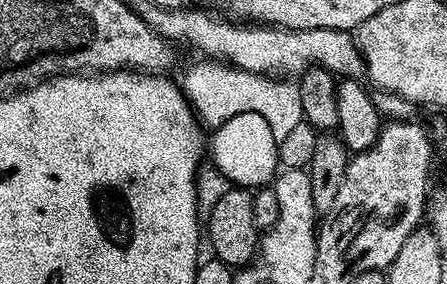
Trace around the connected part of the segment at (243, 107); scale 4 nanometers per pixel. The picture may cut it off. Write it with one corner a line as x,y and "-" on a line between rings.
203,63
207,64
193,64
186,70
183,91
198,121
206,129
217,128
223,122
248,112
267,118
267,126
271,126
271,134
278,142
285,142
297,127
302,127
305,119
303,102
299,98
299,86
292,79
261,76
257,72
246,74
237,70
232,73
233,88
229,88
231,70
226,63

